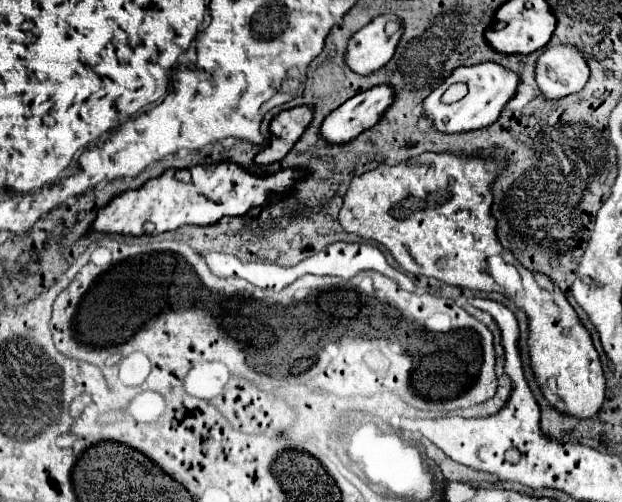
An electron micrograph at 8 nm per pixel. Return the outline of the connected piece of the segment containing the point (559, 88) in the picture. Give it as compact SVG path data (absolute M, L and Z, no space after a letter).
M548 47L536 63L536 81L546 99L578 93L590 77L590 67L578 47Z

